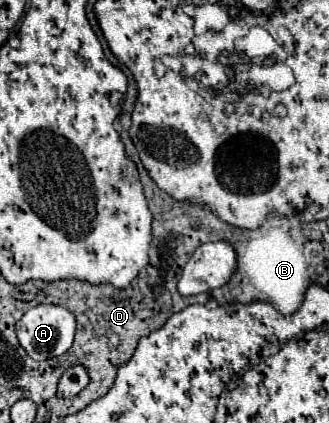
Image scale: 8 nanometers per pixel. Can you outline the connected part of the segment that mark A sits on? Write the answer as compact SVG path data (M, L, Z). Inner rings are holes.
M37 305L17 323L17 337L31 359L45 361L73 345L75 325L75 315L67 307Z

